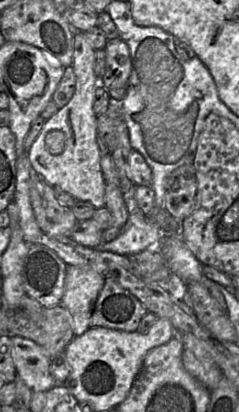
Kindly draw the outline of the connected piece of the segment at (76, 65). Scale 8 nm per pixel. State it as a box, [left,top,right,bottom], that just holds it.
[27,31,105,209]

